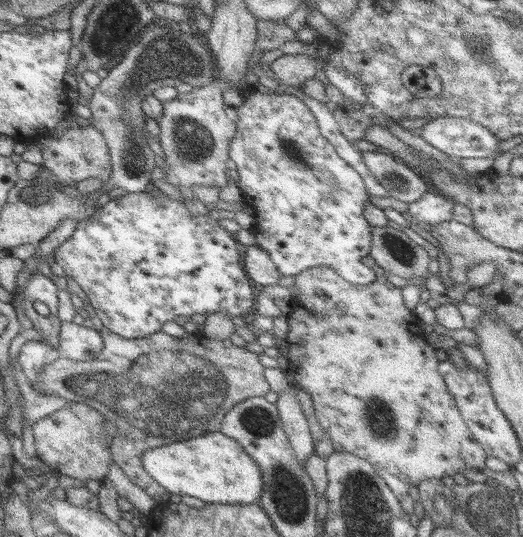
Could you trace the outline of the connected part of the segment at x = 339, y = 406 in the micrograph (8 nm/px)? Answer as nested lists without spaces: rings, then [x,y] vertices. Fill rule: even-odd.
[[[370,261],[368,268],[375,275],[374,281],[368,285],[352,285],[344,281],[336,272],[332,272],[330,268],[324,266],[308,268],[294,275],[294,284],[290,288],[296,287],[298,294],[291,297],[292,313],[286,316],[288,329],[283,339],[284,343],[288,343],[286,357],[289,365],[284,372],[292,375],[292,381],[296,383],[297,389],[302,389],[310,396],[312,408],[314,408],[314,419],[316,419],[318,427],[330,439],[331,449],[334,452],[351,453],[358,459],[368,462],[373,468],[379,467],[388,475],[397,477],[407,487],[409,485],[416,486],[425,479],[442,479],[442,477],[451,477],[456,473],[464,473],[468,469],[482,469],[485,467],[487,455],[472,439],[469,429],[458,414],[453,397],[447,392],[447,387],[437,372],[438,359],[434,354],[435,349],[426,343],[425,334],[418,327],[420,318],[416,316],[414,311],[408,310],[404,306],[402,296],[400,296],[400,288],[393,286],[386,280],[386,275],[380,267]]]

